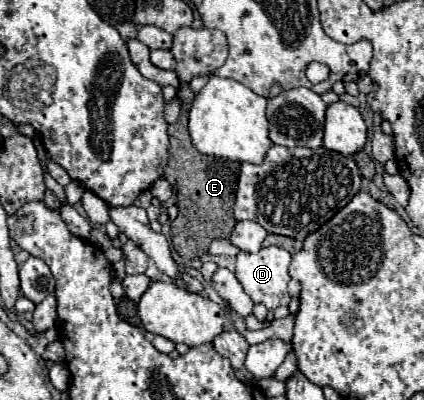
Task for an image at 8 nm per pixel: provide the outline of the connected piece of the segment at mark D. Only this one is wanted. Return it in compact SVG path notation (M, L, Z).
M267 246L267 248L261 248L255 254L239 252L235 274L237 274L237 280L241 282L243 290L249 294L249 298L255 304L265 304L267 310L275 310L277 306L287 306L289 300L291 300L291 296L287 292L289 262L291 262L291 254L285 248L279 248L279 246Z

